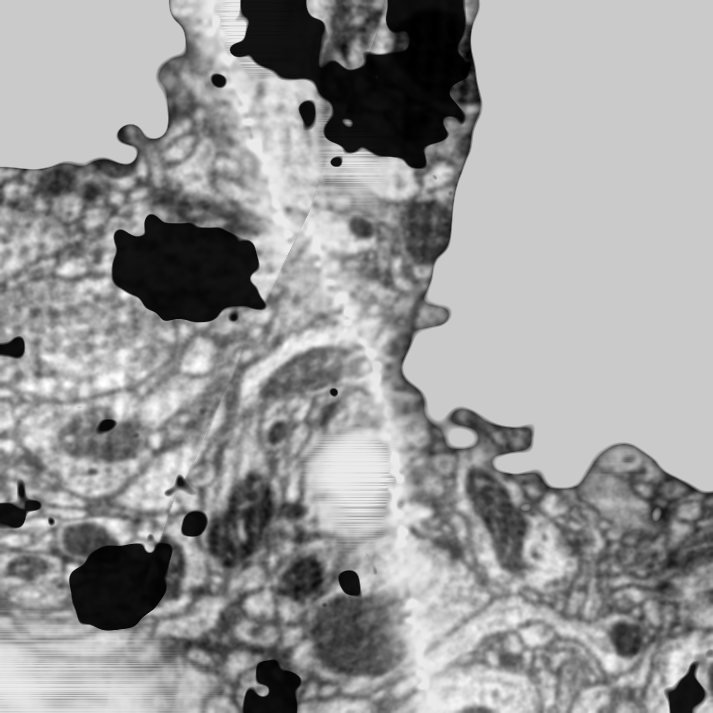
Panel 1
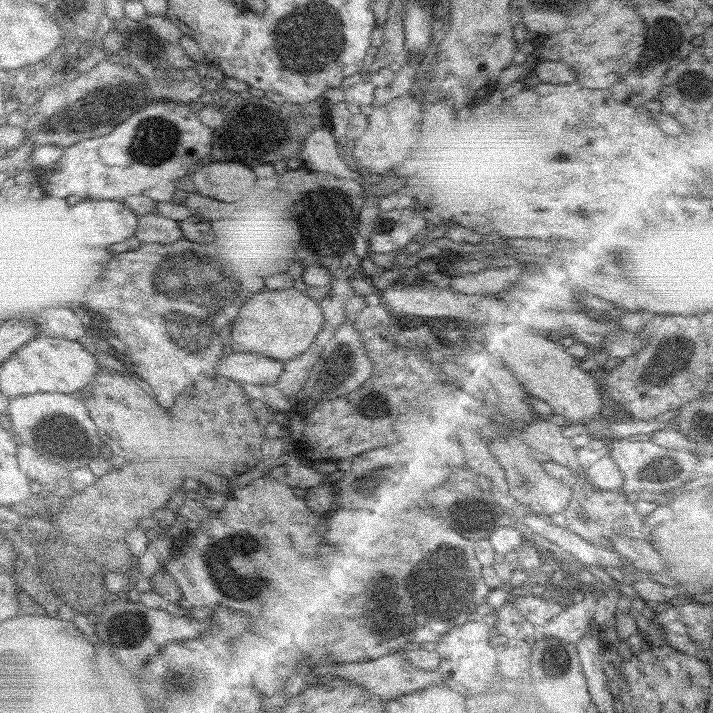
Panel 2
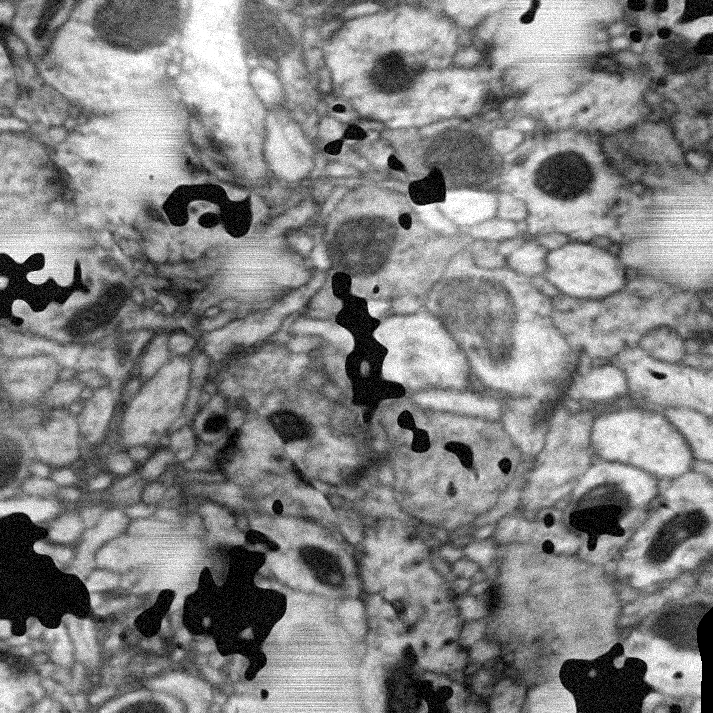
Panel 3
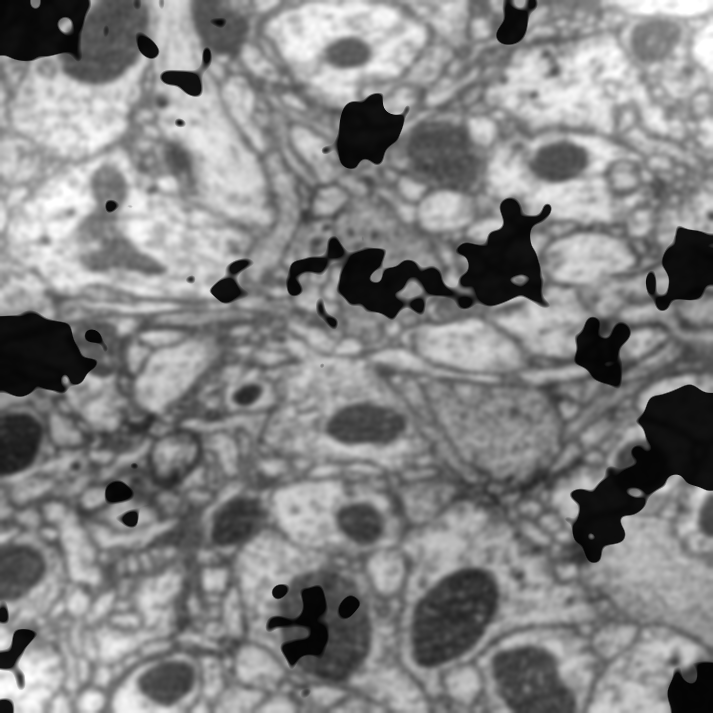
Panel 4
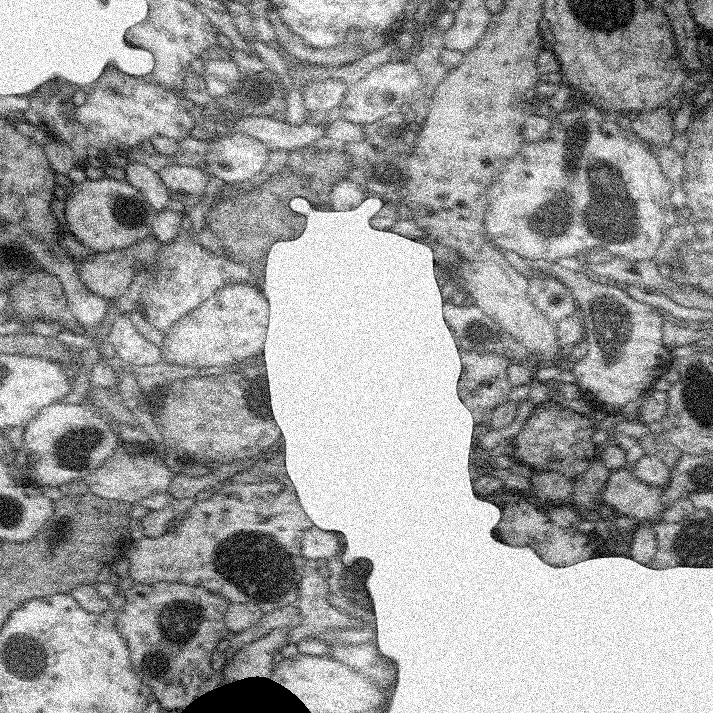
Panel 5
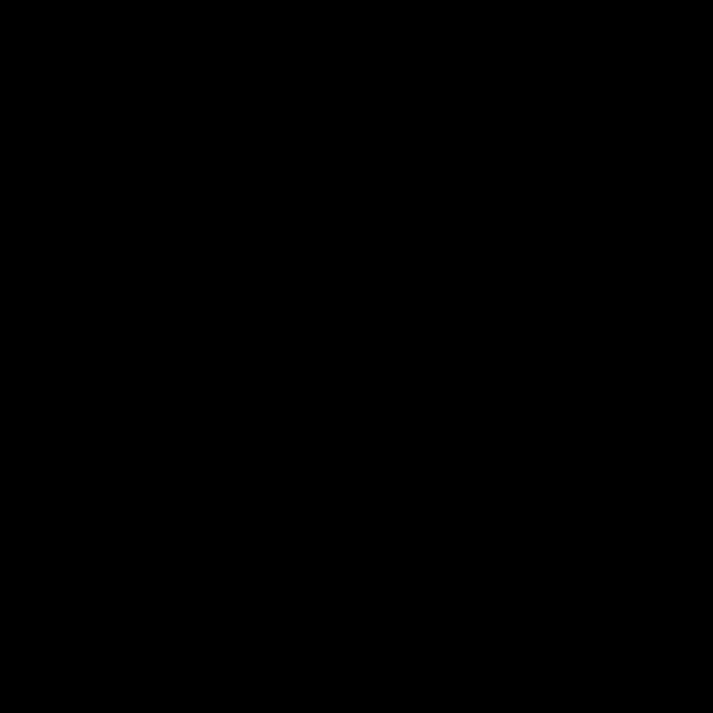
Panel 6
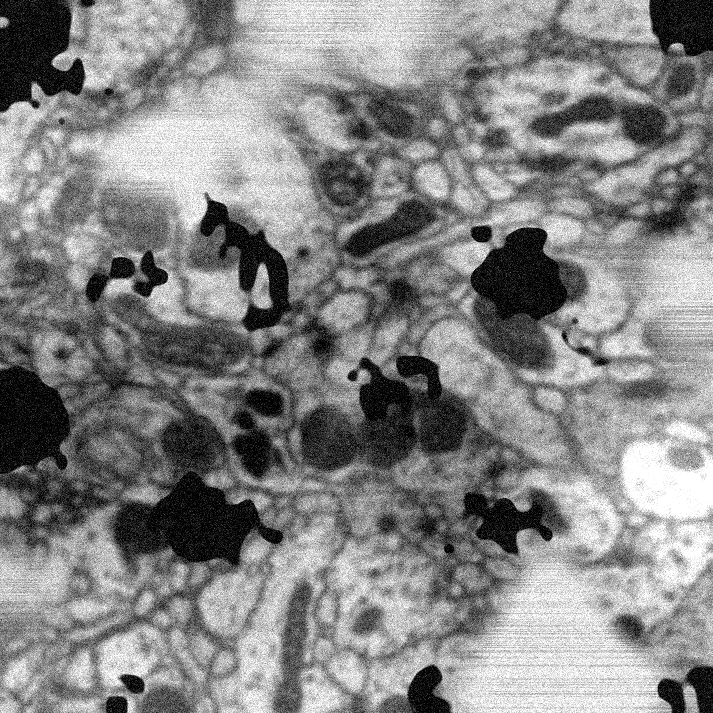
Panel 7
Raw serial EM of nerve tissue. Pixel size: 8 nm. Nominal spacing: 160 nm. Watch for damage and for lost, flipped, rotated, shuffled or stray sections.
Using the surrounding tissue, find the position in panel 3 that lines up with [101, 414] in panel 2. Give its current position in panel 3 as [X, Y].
[575, 478]

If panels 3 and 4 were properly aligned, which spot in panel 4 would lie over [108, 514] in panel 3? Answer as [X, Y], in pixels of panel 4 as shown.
[139, 475]

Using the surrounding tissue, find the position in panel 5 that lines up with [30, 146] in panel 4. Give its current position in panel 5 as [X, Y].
[659, 100]

